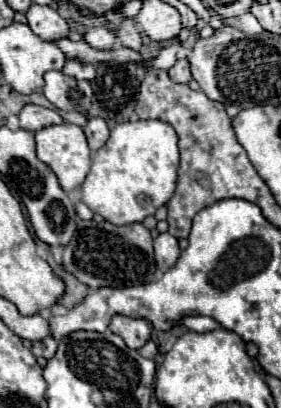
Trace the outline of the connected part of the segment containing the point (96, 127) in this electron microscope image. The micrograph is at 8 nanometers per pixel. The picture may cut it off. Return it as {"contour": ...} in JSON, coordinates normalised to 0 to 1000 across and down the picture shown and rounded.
{"contour":[[[320,289],[306,314],[299,314],[299,328],[313,338],[313,353],[320,353],[320,368],[342,373],[356,358],[370,358],[370,348],[384,343],[384,304],[370,289]]]}

